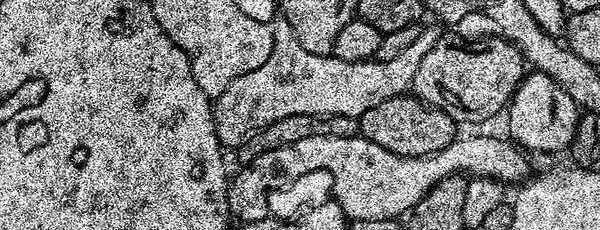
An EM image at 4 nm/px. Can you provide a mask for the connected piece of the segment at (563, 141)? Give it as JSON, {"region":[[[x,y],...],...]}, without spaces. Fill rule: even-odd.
{"region":[[[528,71],[520,80],[520,86],[514,91],[506,109],[507,136],[529,154],[560,153],[563,149],[565,152],[572,148],[581,116],[582,110],[576,106],[574,99],[570,99],[570,95],[566,95],[566,91],[562,91],[562,87],[557,81],[550,79],[550,75]]]}

